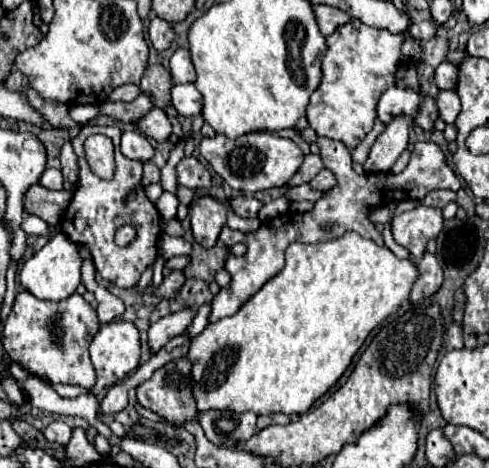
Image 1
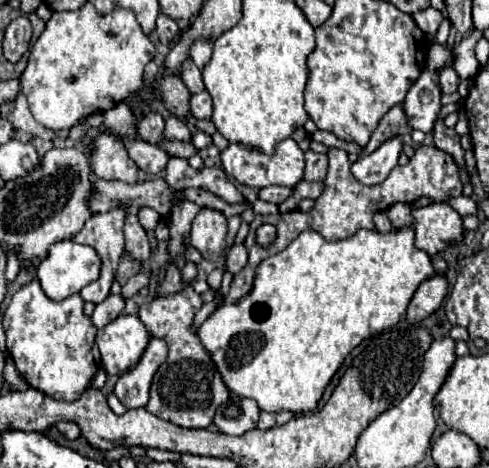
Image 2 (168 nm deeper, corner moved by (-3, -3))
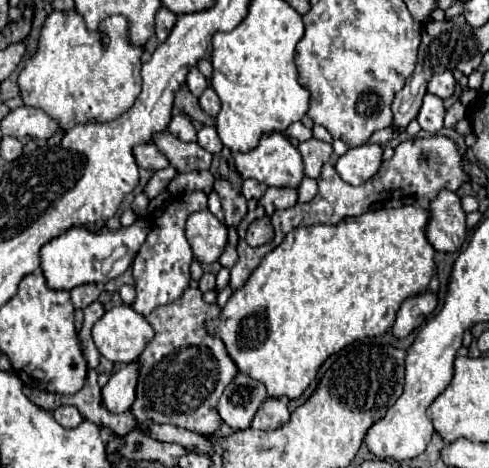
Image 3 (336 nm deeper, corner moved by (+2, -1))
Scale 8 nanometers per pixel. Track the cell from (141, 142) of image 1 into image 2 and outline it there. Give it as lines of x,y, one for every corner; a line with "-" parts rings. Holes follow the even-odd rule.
139,138
129,146
129,158
149,174
159,174
169,162
169,156
161,148
147,144
145,140

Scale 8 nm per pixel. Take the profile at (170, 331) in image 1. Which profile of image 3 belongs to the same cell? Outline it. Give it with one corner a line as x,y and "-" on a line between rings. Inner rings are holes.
140,360
126,364
122,370
114,372
108,384
102,388
102,402
112,414
122,414
130,410
136,398
136,384
138,384

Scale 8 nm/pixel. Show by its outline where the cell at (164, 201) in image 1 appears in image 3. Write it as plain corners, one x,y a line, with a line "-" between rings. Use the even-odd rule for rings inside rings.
192,192
192,194
184,194
178,196
174,200
168,202
166,210
162,212
160,218
154,220
154,226
146,238
146,242
140,246
136,258
134,258
134,280
136,280
136,300
132,304
132,308
146,316
150,314
154,308
174,302
184,288
190,282
190,262
194,258
192,248
184,236
184,222
190,214
208,208
208,198
202,192

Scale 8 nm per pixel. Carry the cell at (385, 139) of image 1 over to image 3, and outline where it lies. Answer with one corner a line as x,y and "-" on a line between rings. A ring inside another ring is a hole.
362,144
350,148
344,156
336,160
336,172
348,184
364,184
378,174
382,166
382,146
380,144

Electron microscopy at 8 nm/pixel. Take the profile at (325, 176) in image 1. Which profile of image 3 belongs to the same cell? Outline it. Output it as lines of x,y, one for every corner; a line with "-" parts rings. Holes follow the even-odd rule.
268,188
258,202
266,208
266,214
272,214
282,208
292,208
296,200
298,200
298,188

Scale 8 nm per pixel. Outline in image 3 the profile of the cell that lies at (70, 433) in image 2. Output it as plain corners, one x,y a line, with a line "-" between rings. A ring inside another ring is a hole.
60,406
58,410
54,410
52,412
54,414
54,420
60,424
60,426
64,426
64,428
78,428
80,424
82,424
82,414
74,408
74,406

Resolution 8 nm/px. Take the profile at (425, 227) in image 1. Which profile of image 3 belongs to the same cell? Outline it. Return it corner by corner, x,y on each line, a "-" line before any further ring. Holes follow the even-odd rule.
440,190
428,210
428,242
438,252
456,252
466,238
466,214
460,206
460,198
450,190

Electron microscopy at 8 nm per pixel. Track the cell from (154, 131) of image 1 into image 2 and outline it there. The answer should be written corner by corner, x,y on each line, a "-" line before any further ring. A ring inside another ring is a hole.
171,116
171,118
165,120
165,138
167,140
191,142
191,130
189,130
189,126
181,118

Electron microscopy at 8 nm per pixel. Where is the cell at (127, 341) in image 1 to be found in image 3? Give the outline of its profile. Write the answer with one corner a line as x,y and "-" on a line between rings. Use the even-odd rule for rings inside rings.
114,306
92,328
92,338
100,354
110,362
134,362
150,338
152,326
132,306

